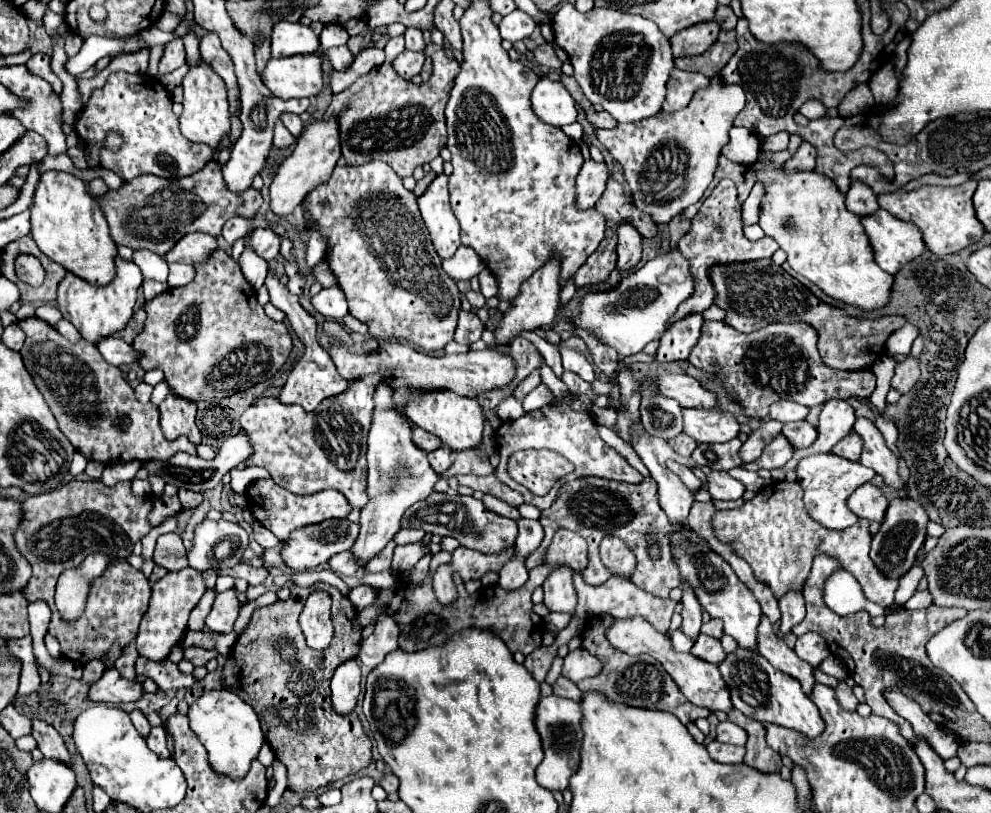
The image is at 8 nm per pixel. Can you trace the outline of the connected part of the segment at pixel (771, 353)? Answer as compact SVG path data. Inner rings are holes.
M707 321L701 329L699 345L693 349L689 363L697 369L717 375L723 383L725 393L743 409L745 417L767 417L769 405L781 399L795 401L805 407L821 405L829 399L849 397L871 397L875 391L875 375L871 371L837 371L827 367L815 351L799 349L791 345L791 325L775 327L775 349L765 349L765 343L753 343L751 337L731 329L723 321ZM757 345L759 349L751 349Z

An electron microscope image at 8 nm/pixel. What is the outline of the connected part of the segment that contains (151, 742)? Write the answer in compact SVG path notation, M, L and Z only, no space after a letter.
M153 727L151 735L147 737L147 745L159 755L159 757L169 757L167 745L165 745L165 729L163 727Z

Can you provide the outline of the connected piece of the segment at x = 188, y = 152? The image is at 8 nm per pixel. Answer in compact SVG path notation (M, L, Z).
M111 73L105 87L93 91L89 105L81 111L79 125L75 123L75 131L85 143L103 143L109 131L119 133L123 137L123 145L117 151L103 147L101 167L111 169L125 181L145 173L165 179L187 177L203 169L215 155L213 149L207 149L207 145L191 145L185 137L181 137L177 115L171 111L169 91L149 75Z

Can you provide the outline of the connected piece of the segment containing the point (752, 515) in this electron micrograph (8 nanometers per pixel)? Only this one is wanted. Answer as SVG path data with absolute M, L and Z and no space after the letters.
M775 481L755 493L753 499L745 501L743 507L731 511L717 511L711 519L711 527L715 537L721 543L727 543L733 553L745 559L753 575L767 583L775 597L779 599L783 593L791 589L803 589L803 581L811 571L813 559L821 553L828 554L839 561L843 569L849 569L853 577L859 581L865 597L881 607L889 609L895 599L895 591L899 581L885 577L870 558L871 540L869 523L859 519L851 529L831 531L819 525L803 505L803 489L797 481Z

